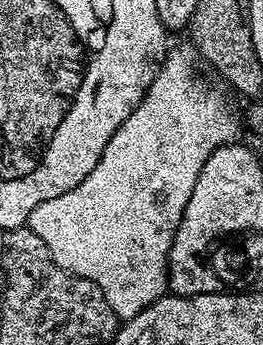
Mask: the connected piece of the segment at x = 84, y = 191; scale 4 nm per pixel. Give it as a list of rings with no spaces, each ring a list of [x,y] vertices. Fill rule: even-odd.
[[[172,45],[167,61],[157,72],[153,84],[149,84],[149,92],[145,92],[145,100],[133,108],[129,120],[125,120],[125,124],[113,132],[113,140],[105,144],[97,168],[93,168],[77,188],[65,192],[65,196],[45,200],[45,204],[37,204],[37,208],[29,212],[26,229],[45,240],[49,256],[53,256],[65,273],[97,284],[119,320],[137,316],[168,293],[169,248],[177,224],[181,224],[185,204],[189,204],[189,196],[193,196],[193,184],[197,184],[197,176],[201,176],[201,168],[205,168],[214,150],[240,141],[240,111],[238,114],[234,104],[199,75],[198,66],[201,66],[201,58],[194,46]]]

